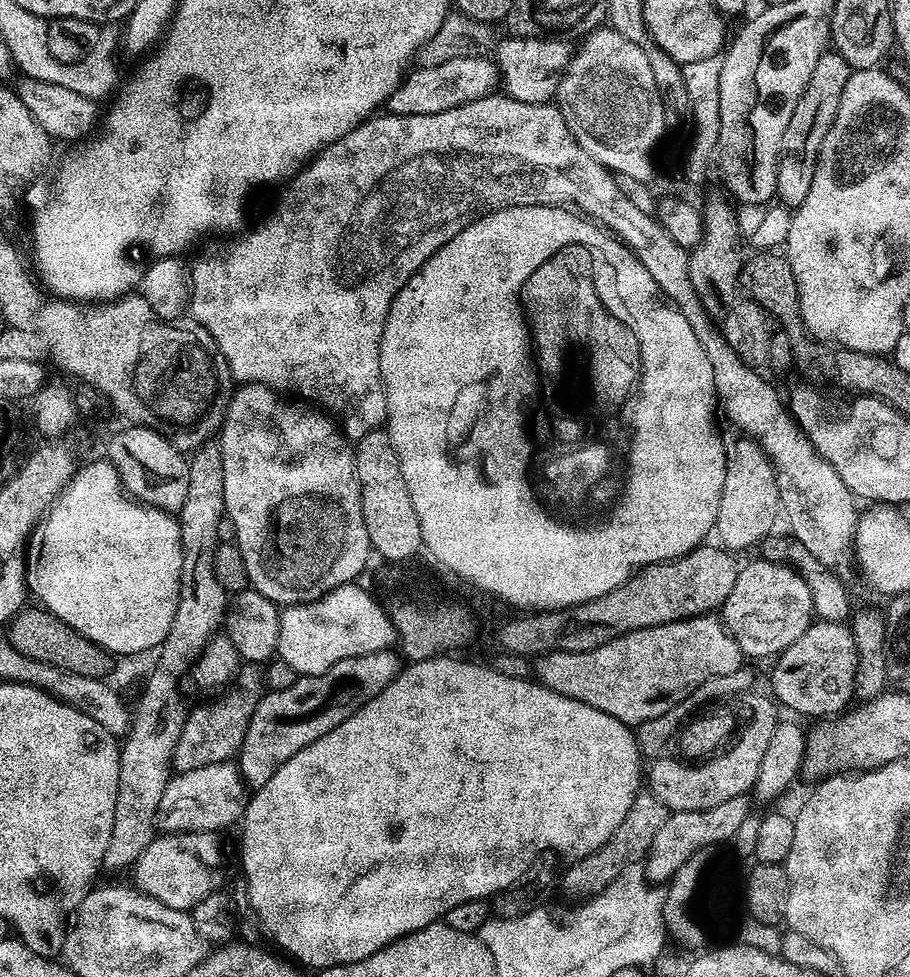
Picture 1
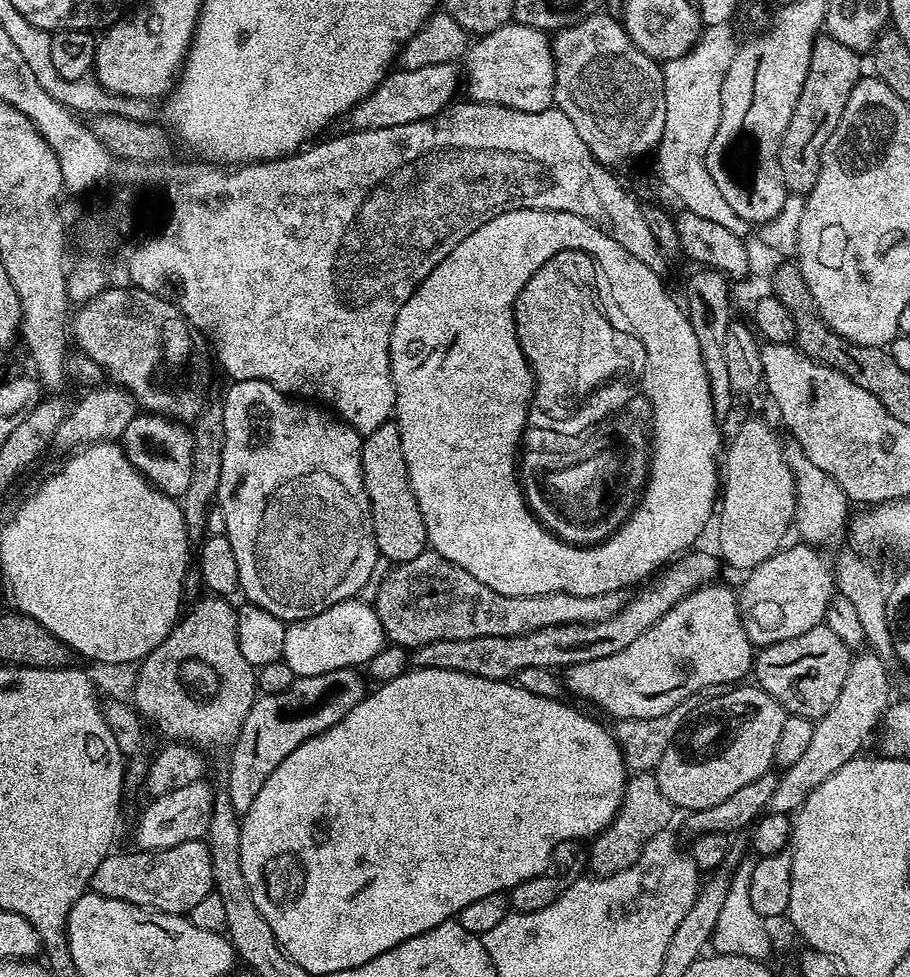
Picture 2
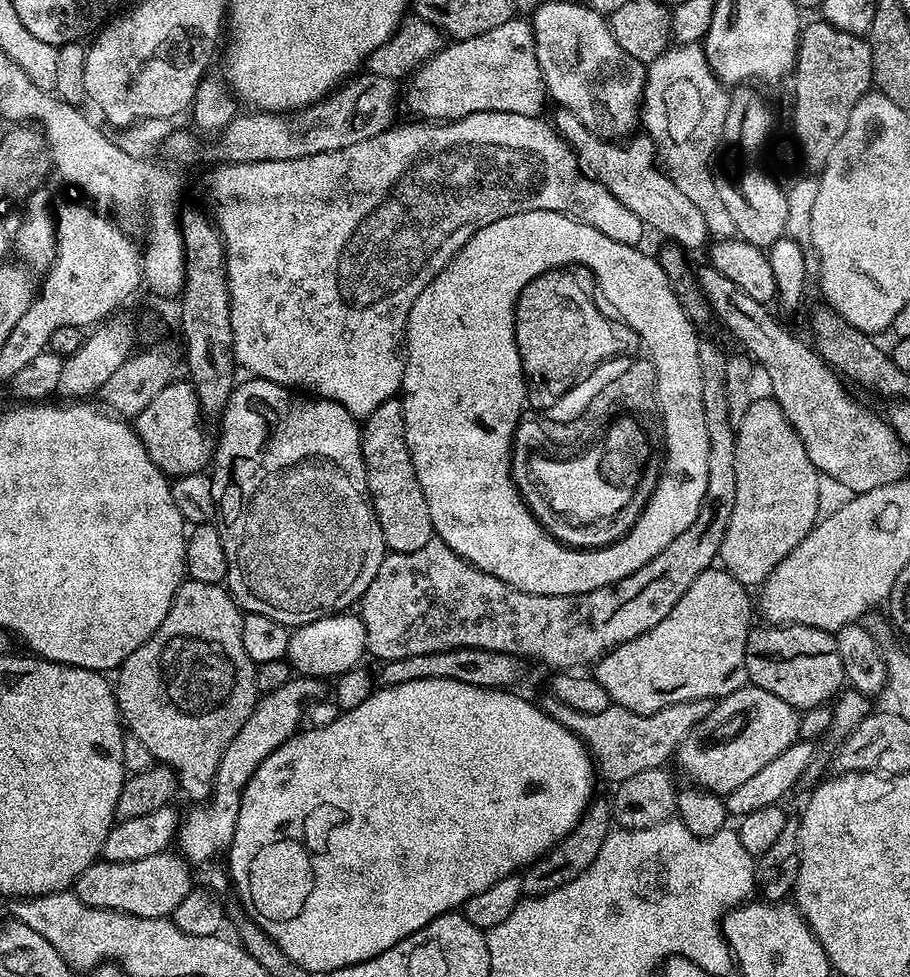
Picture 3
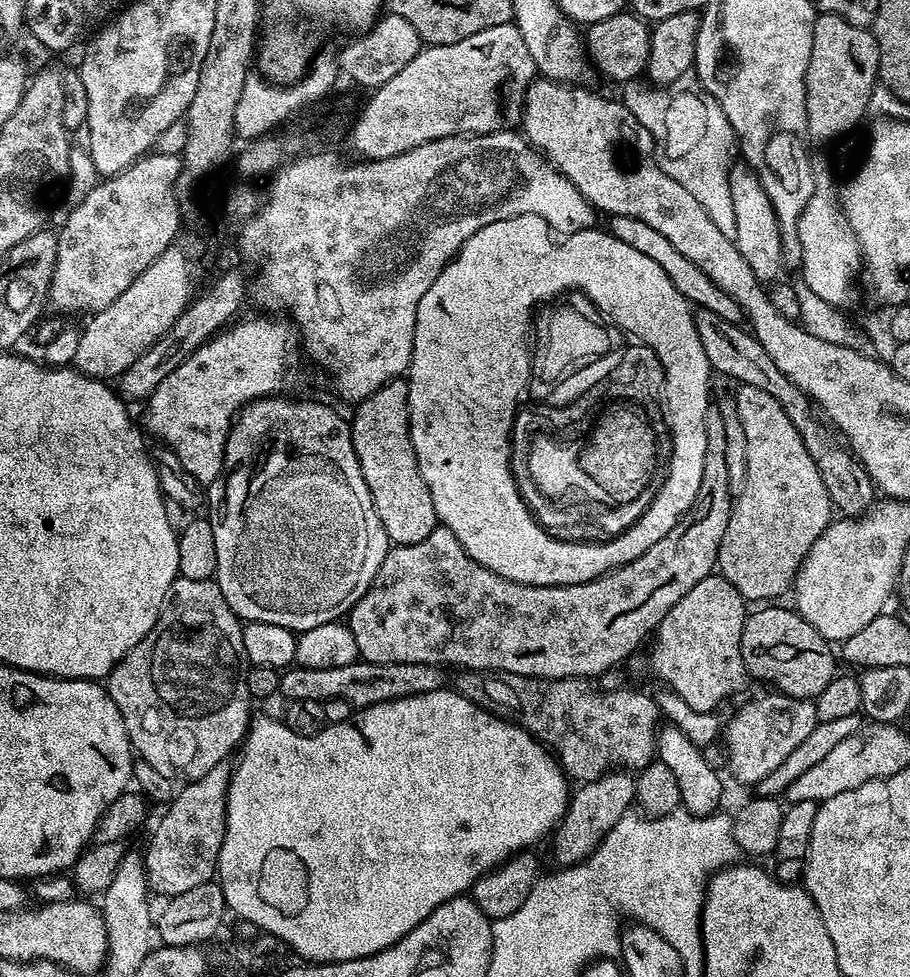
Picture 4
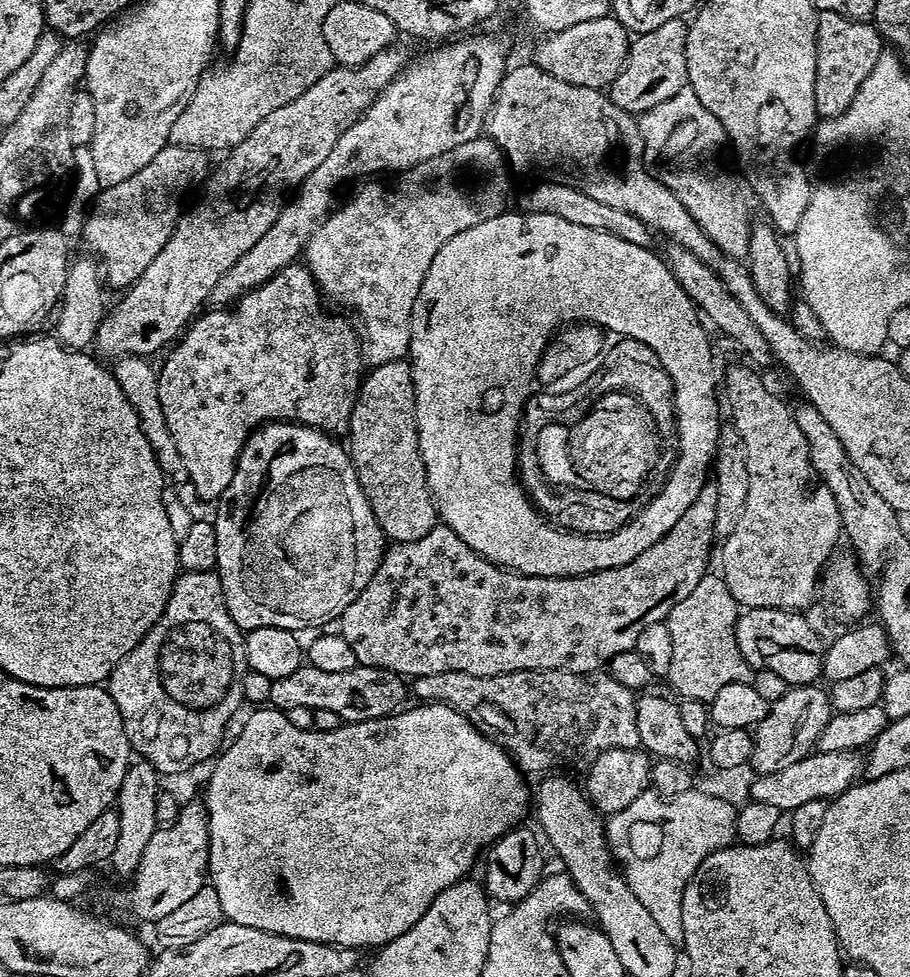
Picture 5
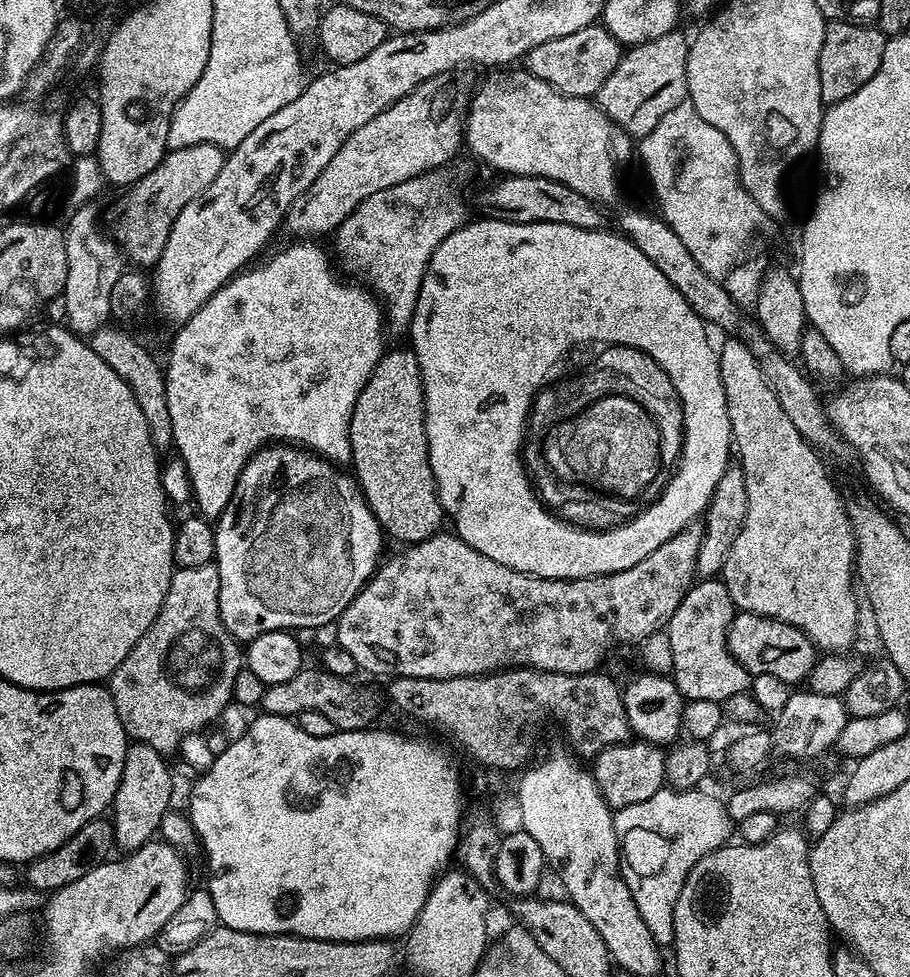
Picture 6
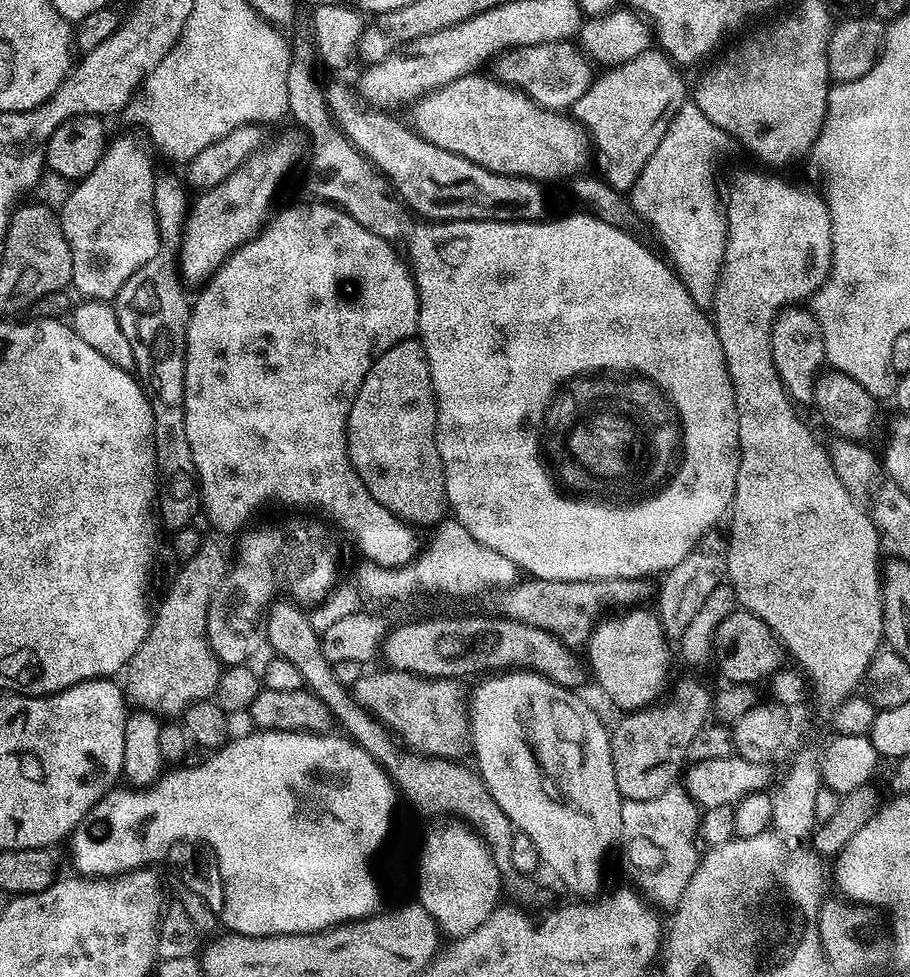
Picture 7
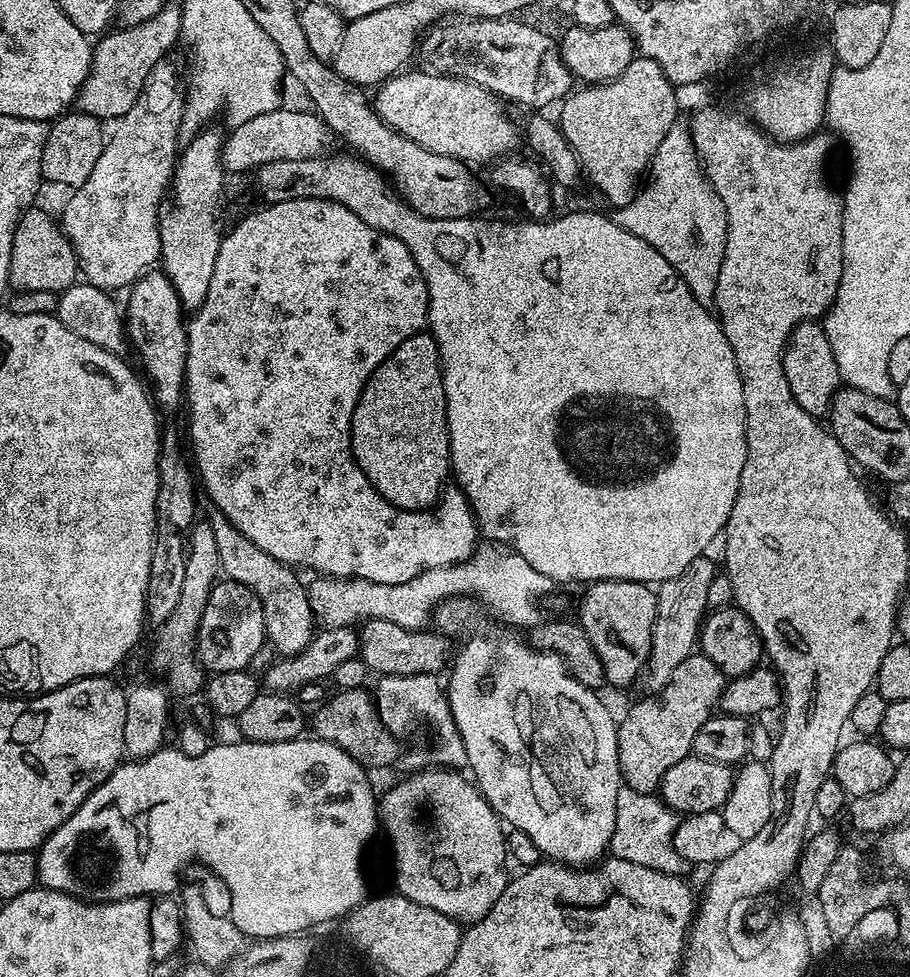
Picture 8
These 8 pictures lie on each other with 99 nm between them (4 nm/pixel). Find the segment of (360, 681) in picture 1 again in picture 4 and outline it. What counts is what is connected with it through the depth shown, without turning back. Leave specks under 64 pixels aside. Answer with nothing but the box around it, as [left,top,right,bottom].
[143,762,233,898]

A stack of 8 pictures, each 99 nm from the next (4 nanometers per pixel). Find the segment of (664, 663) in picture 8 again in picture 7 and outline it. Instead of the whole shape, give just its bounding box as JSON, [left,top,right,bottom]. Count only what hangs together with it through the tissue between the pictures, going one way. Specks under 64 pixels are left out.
[655,534,728,638]

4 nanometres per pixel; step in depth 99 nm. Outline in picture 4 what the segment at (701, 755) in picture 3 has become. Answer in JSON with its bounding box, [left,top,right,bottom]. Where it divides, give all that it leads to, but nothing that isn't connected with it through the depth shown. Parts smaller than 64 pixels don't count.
[722,694,818,786]

